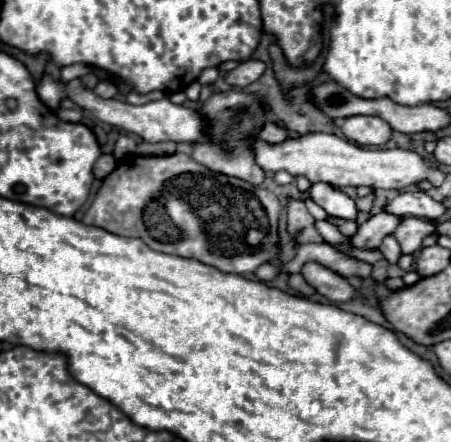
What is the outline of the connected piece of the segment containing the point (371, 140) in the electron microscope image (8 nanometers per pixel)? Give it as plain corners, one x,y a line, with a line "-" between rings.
348,116
342,132
350,142
360,146
382,146
392,136
392,128
378,116

